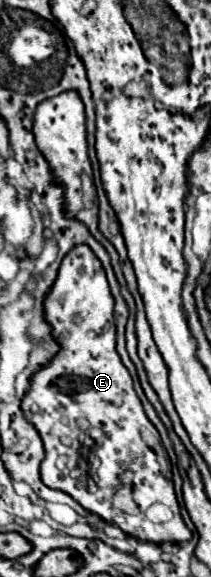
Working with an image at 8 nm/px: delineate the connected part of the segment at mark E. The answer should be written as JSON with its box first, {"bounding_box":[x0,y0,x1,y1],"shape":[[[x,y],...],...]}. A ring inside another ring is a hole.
{"bounding_box":[20,244,192,544],"shape":[[[86,244],[74,246],[62,258],[62,264],[58,268],[58,276],[44,298],[44,320],[50,324],[52,336],[58,342],[60,350],[46,366],[42,366],[32,376],[30,388],[24,394],[22,404],[20,404],[22,412],[26,412],[26,420],[30,420],[30,424],[34,424],[34,428],[38,428],[38,434],[42,436],[42,442],[44,442],[46,456],[42,460],[40,478],[48,488],[66,492],[82,508],[86,508],[92,514],[98,514],[108,524],[118,526],[128,536],[134,536],[138,540],[146,540],[146,542],[154,542],[154,544],[188,542],[192,538],[192,532],[186,528],[186,524],[180,516],[180,506],[176,502],[172,480],[168,478],[168,474],[162,472],[156,452],[142,438],[142,432],[152,432],[156,436],[156,428],[146,418],[140,398],[136,396],[136,392],[132,388],[132,378],[116,352],[116,328],[114,328],[114,314],[112,312],[114,312],[114,300],[112,300],[100,260],[94,256],[94,252]],[[78,418],[86,418],[90,422],[90,428],[102,430],[102,436],[104,436],[104,444],[98,450],[98,454],[100,454],[102,462],[106,462],[106,464],[100,470],[96,470],[96,474],[88,472],[90,480],[86,474],[82,480],[76,480],[70,476],[72,468],[78,468],[78,460],[80,460],[80,450],[78,450],[80,446],[72,438],[74,422]],[[124,470],[132,470],[132,474],[134,474],[132,476],[132,492],[134,492],[134,502],[140,508],[140,514],[136,514],[136,516],[124,514],[112,506],[114,492],[118,488],[122,488],[120,476]]]}

